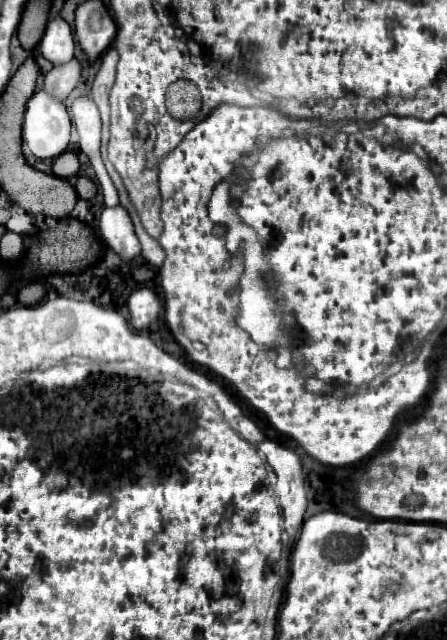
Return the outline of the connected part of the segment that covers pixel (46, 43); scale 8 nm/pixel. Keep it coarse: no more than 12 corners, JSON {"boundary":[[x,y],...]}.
{"boundary":[[67,21],[47,23],[39,51],[53,65],[75,53],[75,37]]}

